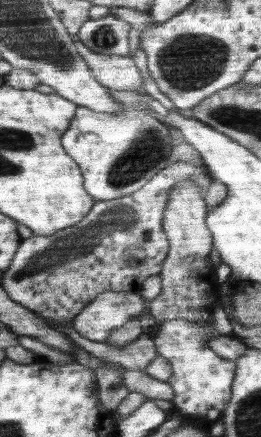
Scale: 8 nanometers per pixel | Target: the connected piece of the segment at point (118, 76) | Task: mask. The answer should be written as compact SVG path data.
M72 36L78 55L86 61L90 71L94 73L96 81L109 89L124 91L143 91L144 80L130 55L111 56L102 55L80 42L76 36Z

